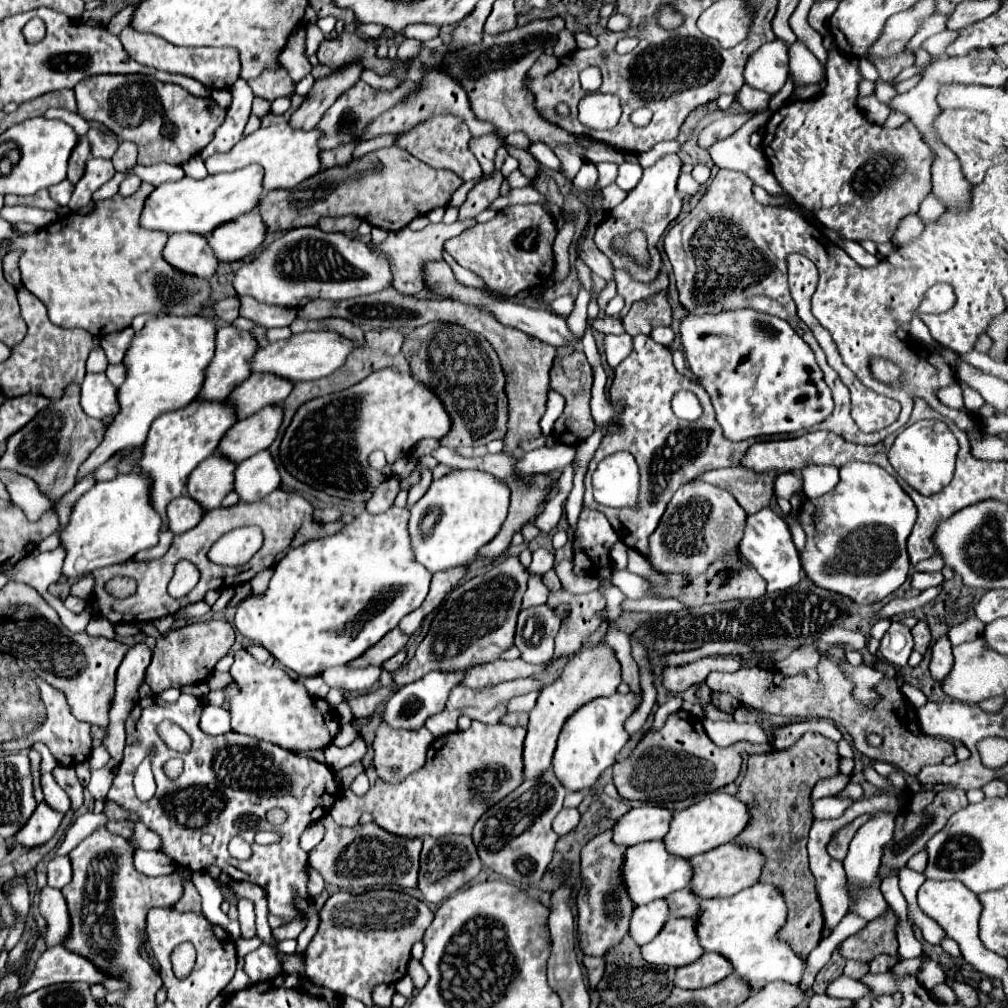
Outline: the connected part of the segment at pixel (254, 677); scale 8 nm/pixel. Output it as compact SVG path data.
M247 649L235 653L231 677L239 685L239 693L229 699L231 729L235 733L269 741L293 753L307 753L317 749L315 743L323 743L323 747L327 747L327 741L333 741L341 729L337 711L333 723L333 711L329 703L323 703L323 699L309 695L305 685L291 679L287 671L281 671L281 667L277 669L259 663Z

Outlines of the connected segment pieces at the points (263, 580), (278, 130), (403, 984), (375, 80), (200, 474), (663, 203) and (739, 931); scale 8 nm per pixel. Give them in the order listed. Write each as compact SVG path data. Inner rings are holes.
M269 568L259 572L250 580L251 593L261 594L266 590L268 583L273 575L273 570L271 569L272 568Z
M287 123L271 125L271 127L261 127L255 133L243 137L233 149L211 155L207 159L207 171L211 175L223 173L223 171L235 171L241 167L247 167L251 163L257 163L263 167L263 189L273 191L273 189L285 189L285 187L295 187L303 183L303 179L309 179L311 175L319 173L319 147L317 147L319 131L293 131Z
M405 975L405 977L401 977L397 983L395 983L395 989L397 989L397 993L401 993L403 997L411 997L413 995L413 981L411 981L411 977L409 975Z
M373 73L369 79L369 85L377 89L395 89L397 85L401 85L401 81L395 77L379 77L377 73Z
M213 453L191 471L187 479L187 495L195 499L203 511L219 507L223 497L233 489L233 471L235 465L229 459Z
M665 155L663 159L659 159L655 165L643 169L643 177L639 181L639 185L629 191L629 195L625 197L623 203L619 203L615 209L611 209L607 215L605 215L605 221L597 227L597 233L595 233L595 245L599 247L601 253L605 253L609 259L611 259L611 265L613 261L617 261L615 253L611 251L611 239L615 235L623 235L623 233L629 233L633 229L641 229L645 231L647 235L647 241L649 241L649 255L651 255L651 263L645 271L637 269L637 267L631 267L629 273L633 279L641 281L641 283L651 283L659 269L661 269L661 255L659 255L659 249L657 249L657 243L661 239L661 235L665 233L665 229L669 227L669 223L673 219L677 219L677 215L681 213L681 197L677 195L677 177L679 177L679 167L681 167L681 159L677 155Z
M755 883L725 899L701 899L699 917L695 917L695 933L703 951L713 951L723 955L733 965L733 973L745 981L751 991L761 991L767 983L799 983L805 969L801 961L785 943L775 939L777 931L783 927L787 917L787 907L781 891L773 885Z

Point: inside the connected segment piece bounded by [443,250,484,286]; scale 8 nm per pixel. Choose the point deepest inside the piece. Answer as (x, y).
(465, 277)

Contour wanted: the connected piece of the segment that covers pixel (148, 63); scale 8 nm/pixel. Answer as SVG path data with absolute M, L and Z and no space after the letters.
M125 27L119 35L123 49L129 53L131 59L145 67L153 67L159 71L179 73L201 81L209 89L229 89L239 79L239 57L233 49L213 49L213 47L175 47L157 35L137 33L131 27Z

